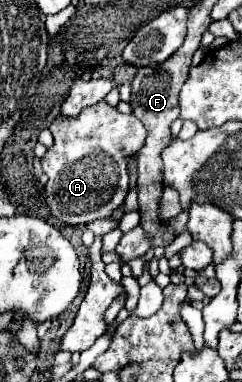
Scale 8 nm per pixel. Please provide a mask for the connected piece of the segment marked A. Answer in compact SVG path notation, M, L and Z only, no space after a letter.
M106 99L80 111L76 119L56 119L50 125L54 145L42 157L42 169L48 175L44 201L50 215L66 225L86 225L110 217L128 193L126 157L144 144L144 125L132 113L120 113Z

